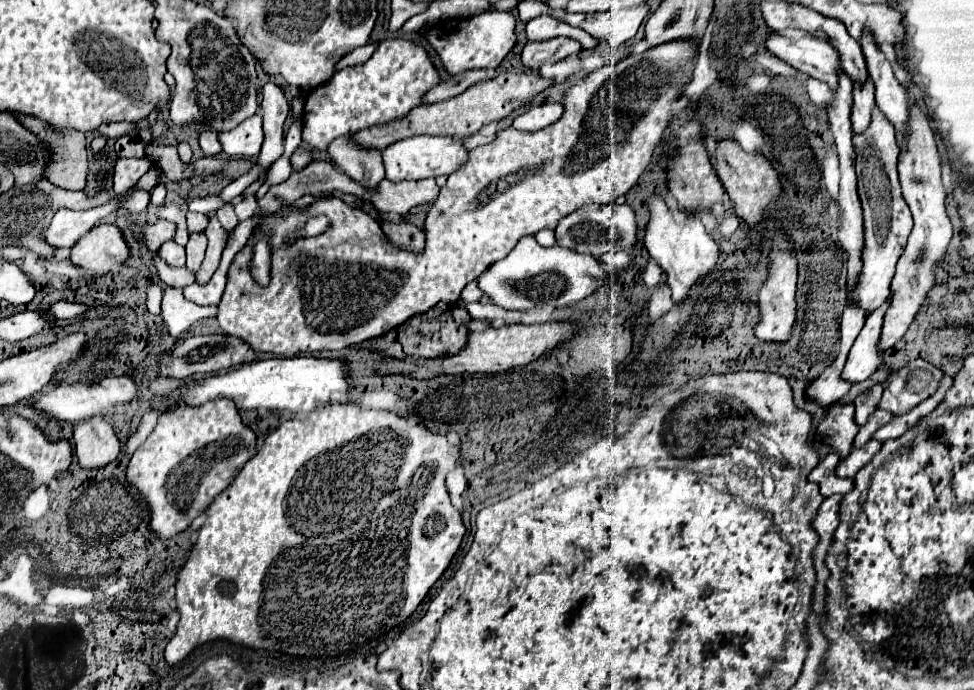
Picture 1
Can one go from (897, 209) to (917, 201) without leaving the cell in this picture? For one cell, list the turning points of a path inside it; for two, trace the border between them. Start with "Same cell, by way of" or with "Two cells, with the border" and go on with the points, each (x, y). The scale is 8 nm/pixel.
Two cells, with the border (891, 289), (890, 285), (896, 272), (897, 262), (905, 251), (914, 226), (912, 212), (904, 201), (899, 178), (898, 163), (900, 153), (902, 153)

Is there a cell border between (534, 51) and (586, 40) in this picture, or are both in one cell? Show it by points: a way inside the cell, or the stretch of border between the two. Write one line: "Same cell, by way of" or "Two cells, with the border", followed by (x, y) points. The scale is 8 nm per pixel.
Two cells, with the border (529, 42), (544, 42), (545, 40), (552, 40), (558, 37), (572, 38), (581, 44), (583, 51)

